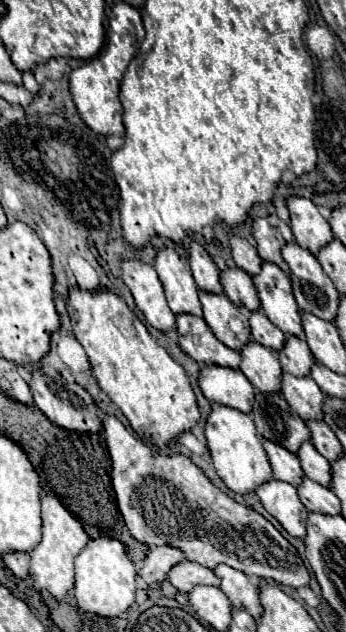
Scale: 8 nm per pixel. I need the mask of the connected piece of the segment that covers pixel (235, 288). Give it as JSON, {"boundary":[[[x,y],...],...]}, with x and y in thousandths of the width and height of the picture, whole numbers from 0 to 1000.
{"boundary":[[[656,424],[650,430],[639,430],[639,449],[645,449],[656,472],[679,484],[708,487],[720,494],[737,494],[754,487],[754,475],[743,468],[743,456],[731,443],[697,424]]]}

